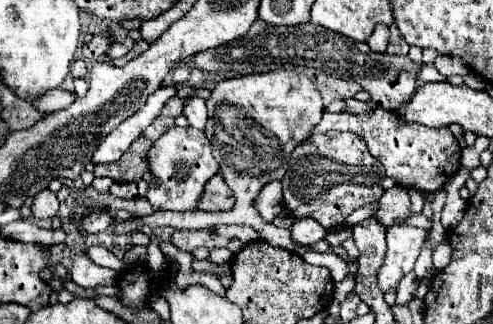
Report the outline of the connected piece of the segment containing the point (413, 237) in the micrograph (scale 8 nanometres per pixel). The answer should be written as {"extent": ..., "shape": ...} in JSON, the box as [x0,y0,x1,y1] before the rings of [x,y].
{"extent":[378,225,428,291],"shape":[[[394,225],[386,231],[388,241],[388,253],[384,257],[384,265],[378,273],[378,283],[382,291],[388,291],[390,287],[396,287],[402,275],[414,269],[414,263],[420,255],[420,249],[424,241],[428,239],[428,231],[418,227],[406,227],[406,225]]]}

